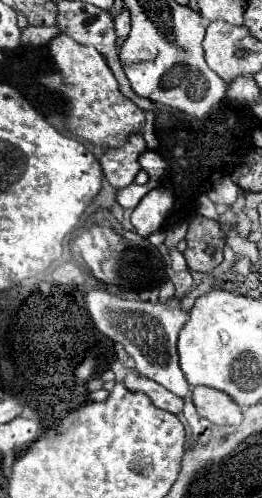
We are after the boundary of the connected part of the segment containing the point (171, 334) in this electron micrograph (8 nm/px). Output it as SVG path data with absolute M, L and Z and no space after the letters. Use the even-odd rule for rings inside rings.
M89 288L87 290L87 308L95 322L95 328L105 334L107 338L121 342L125 350L133 356L135 368L145 378L155 380L157 384L165 386L173 394L185 398L191 394L189 382L179 368L177 356L177 336L179 328L189 320L189 316L181 310L179 300L173 298L169 304L161 302L135 302L135 300L121 300L107 290Z

